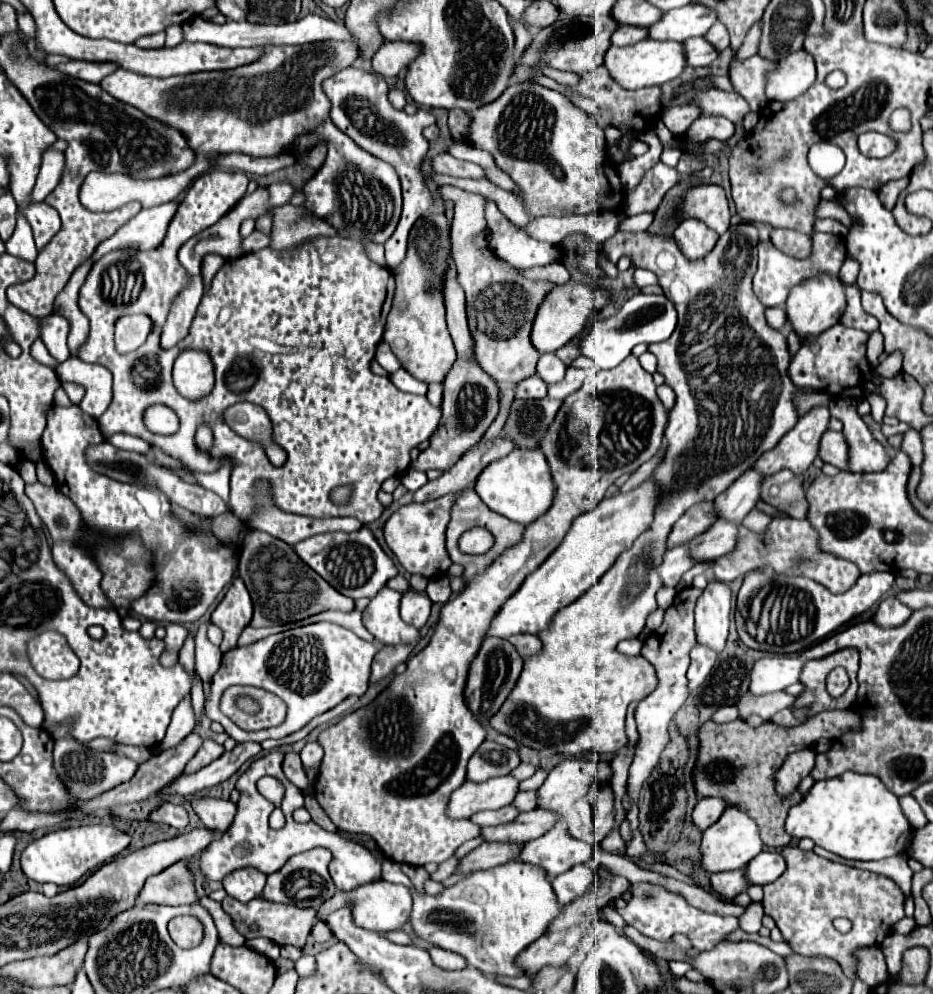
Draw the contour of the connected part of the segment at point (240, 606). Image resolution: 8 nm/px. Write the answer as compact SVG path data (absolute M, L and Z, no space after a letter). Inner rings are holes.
M234 578L222 602L212 612L212 624L220 626L224 632L224 640L220 644L222 652L236 648L238 634L242 634L242 630L250 624L250 620L252 620L250 594L244 582L240 578Z

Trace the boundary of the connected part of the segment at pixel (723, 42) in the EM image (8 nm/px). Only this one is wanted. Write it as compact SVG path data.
M716 22L702 38L706 38L706 42L710 42L718 52L722 52L724 48L730 46L730 36L728 36L728 30L726 26L722 26L720 22Z

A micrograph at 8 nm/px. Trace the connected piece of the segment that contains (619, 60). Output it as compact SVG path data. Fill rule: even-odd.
M646 38L646 40L640 40L638 44L624 46L624 48L610 46L610 50L606 50L604 54L604 66L610 72L610 78L618 82L622 88L638 90L646 86L660 86L668 80L674 80L684 70L686 58L680 42L660 42L660 40Z

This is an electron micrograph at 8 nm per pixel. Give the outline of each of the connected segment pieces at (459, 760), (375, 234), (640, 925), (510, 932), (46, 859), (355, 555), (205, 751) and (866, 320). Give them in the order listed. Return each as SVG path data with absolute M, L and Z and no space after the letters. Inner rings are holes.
M632 354L614 370L600 370L594 378L586 380L580 390L562 402L554 422L546 428L546 434L542 434L542 452L556 484L554 506L550 506L542 518L536 518L530 526L526 526L522 542L510 546L510 550L504 550L504 554L500 554L482 574L476 574L476 580L470 580L470 584L456 598L442 606L430 642L418 654L408 658L404 674L396 674L394 680L368 706L346 714L342 720L318 734L316 742L324 748L324 758L320 764L320 774L314 782L314 798L336 828L352 834L368 834L376 840L386 858L414 866L424 866L428 862L440 864L448 860L460 844L480 834L480 826L470 820L450 820L444 810L450 794L466 780L468 758L486 738L486 730L470 714L464 700L470 662L480 650L486 636L486 626L490 626L490 618L498 614L498 606L502 606L502 602L514 594L518 586L522 586L524 578L532 574L562 542L574 518L594 508L616 478L636 472L660 450L666 422L668 412L656 396L652 374L648 374Z
M330 120L318 126L316 132L300 136L294 144L294 152L302 152L306 146L316 146L320 140L328 142L328 156L316 176L304 186L304 208L308 208L310 214L328 220L334 228L346 228L352 238L386 242L394 234L402 212L402 188L394 166L362 150Z
M634 884L632 886L632 898L628 900L628 904L624 908L618 910L618 914L630 926L634 926L638 932L642 932L644 936L650 936L650 938L660 940L660 942L668 942L678 932L686 934L694 946L692 956L702 952L702 950L712 950L718 942L724 940L726 934L730 934L732 930L738 928L738 918L702 912L702 910L690 906L682 896L666 892L664 888L654 886L654 884Z
M518 858L490 870L474 872L436 896L418 894L410 880L404 880L404 886L410 888L414 898L408 918L414 936L464 956L468 964L488 974L522 976L522 970L514 964L516 956L538 940L562 910L554 898L548 874L540 866L518 862Z
M88 824L78 828L64 828L42 836L28 844L20 854L22 872L34 882L54 882L58 886L76 884L86 872L94 872L104 862L118 856L130 844L130 836L120 832L114 826L104 824Z
M362 526L358 532L328 532L318 534L308 540L302 540L294 546L296 554L316 570L334 590L348 598L374 598L376 592L386 586L390 578L398 574L394 562L386 556L386 552L376 542L374 534Z
M204 740L202 748L200 748L200 750L196 752L196 756L186 764L186 768L184 768L182 774L194 774L194 770L200 770L202 766L206 766L206 764L214 762L216 758L220 758L222 752L224 752L224 746L220 746L220 744L212 742L212 740Z
M854 284L846 288L846 310L844 310L840 322L848 328L858 328L858 330L864 330L864 332L878 330L878 320L862 310L860 290Z

